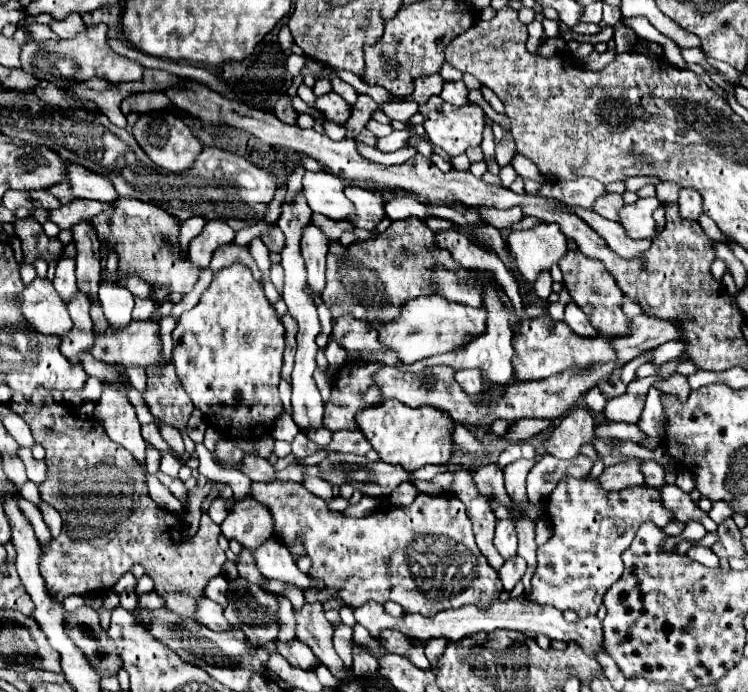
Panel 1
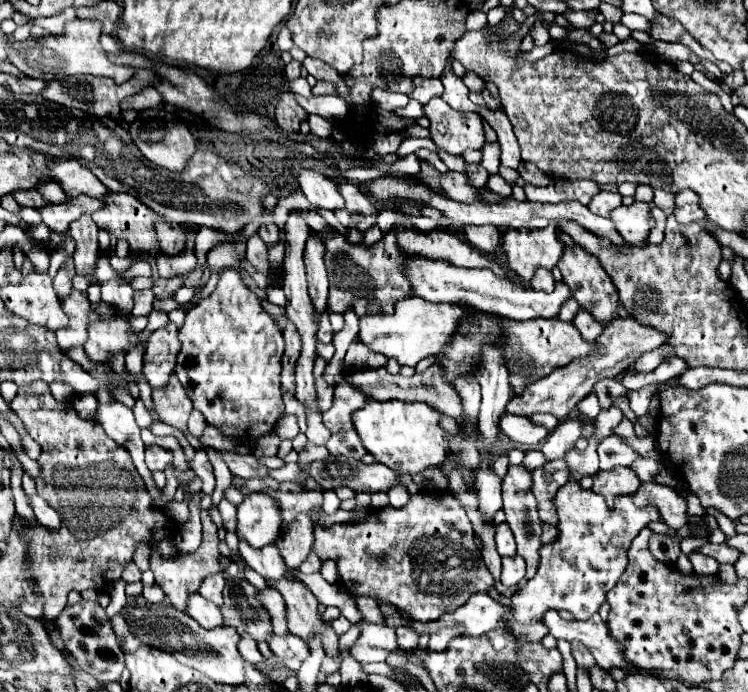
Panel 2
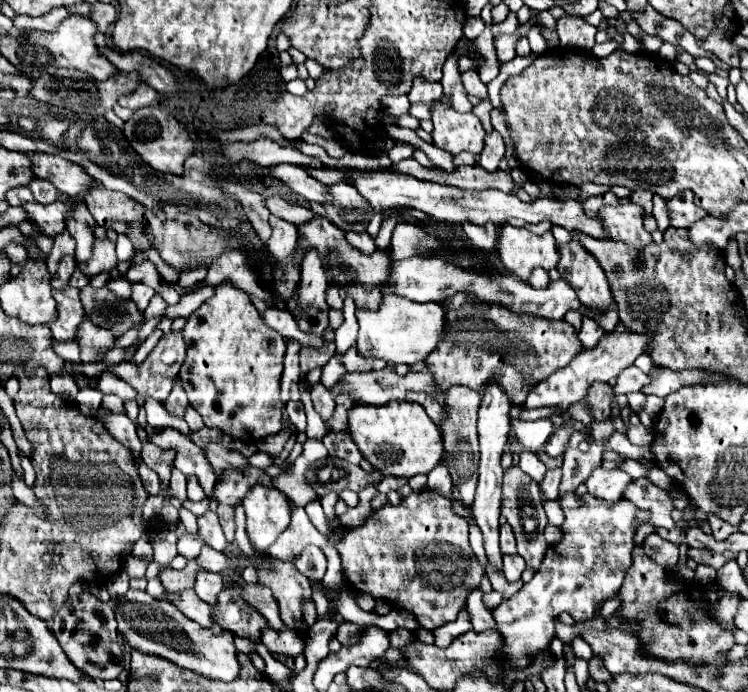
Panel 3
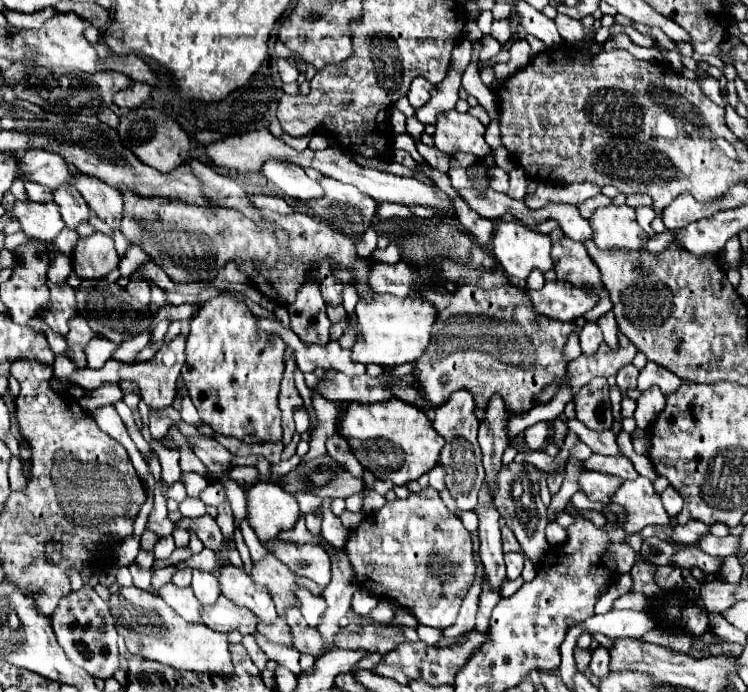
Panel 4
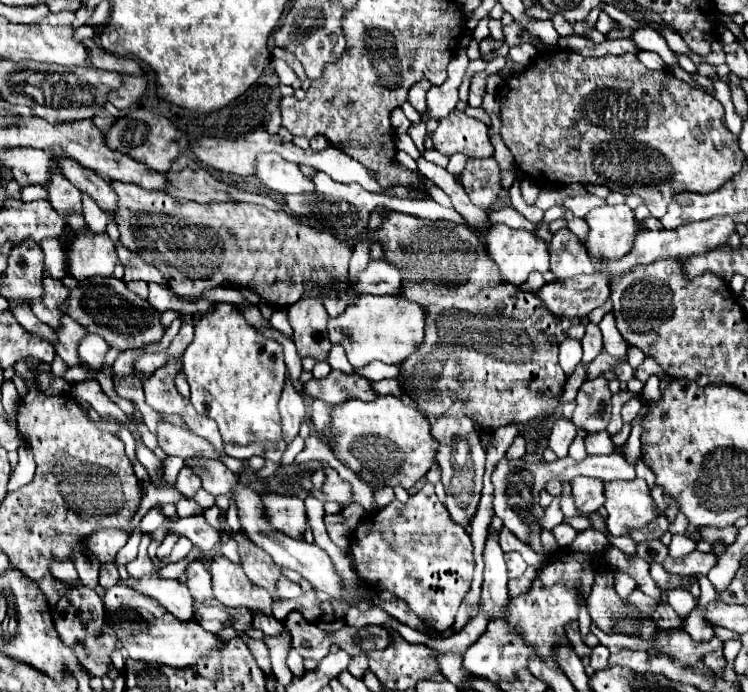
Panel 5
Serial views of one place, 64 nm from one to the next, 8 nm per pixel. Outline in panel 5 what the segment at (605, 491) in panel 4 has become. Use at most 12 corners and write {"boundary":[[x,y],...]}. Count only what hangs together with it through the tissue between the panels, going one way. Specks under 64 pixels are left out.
{"boundary":[[578,476],[572,498],[578,510],[590,514],[604,498],[604,480]]}

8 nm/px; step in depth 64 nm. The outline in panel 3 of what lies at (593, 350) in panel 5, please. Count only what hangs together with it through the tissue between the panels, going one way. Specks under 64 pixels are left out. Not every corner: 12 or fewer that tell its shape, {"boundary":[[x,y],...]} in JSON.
{"boundary":[[590,316],[582,318],[578,338],[594,348],[604,328]]}

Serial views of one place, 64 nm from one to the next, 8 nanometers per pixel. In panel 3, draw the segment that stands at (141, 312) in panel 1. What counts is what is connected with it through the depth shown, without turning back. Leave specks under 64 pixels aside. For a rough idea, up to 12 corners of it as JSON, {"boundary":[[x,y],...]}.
{"boundary":[[132,284],[132,302],[146,310],[154,290]]}

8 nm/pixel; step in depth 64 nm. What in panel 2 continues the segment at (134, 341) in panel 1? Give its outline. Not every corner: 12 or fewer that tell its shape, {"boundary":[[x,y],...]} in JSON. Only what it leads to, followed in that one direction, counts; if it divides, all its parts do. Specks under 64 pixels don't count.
{"boundary":[[90,318],[86,354],[110,362],[146,346],[148,332],[128,320]]}

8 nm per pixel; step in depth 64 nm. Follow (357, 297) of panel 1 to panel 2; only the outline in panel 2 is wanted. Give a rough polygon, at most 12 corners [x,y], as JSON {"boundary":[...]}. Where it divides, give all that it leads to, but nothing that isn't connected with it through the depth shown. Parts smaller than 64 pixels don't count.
{"boundary":[[398,230],[326,244],[328,308],[388,314],[412,296]]}

